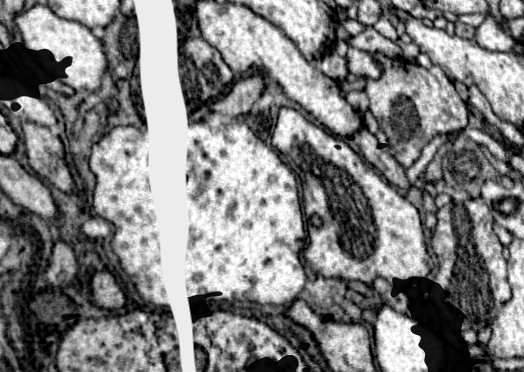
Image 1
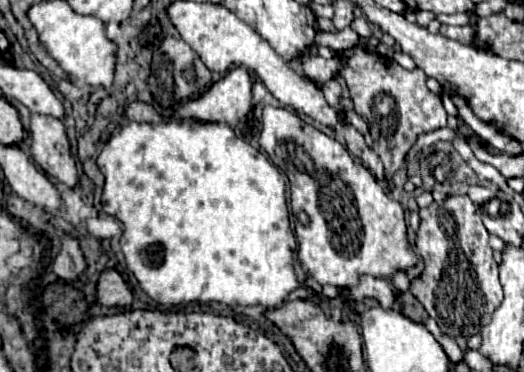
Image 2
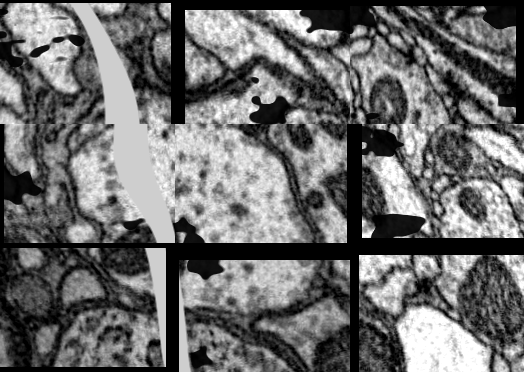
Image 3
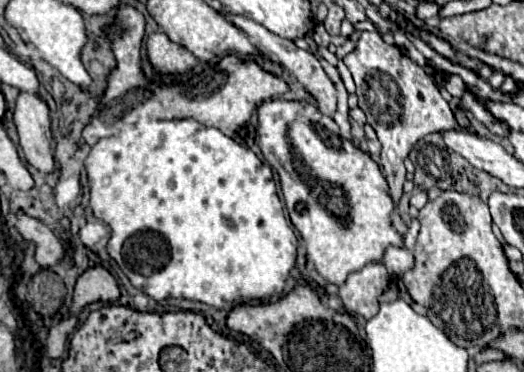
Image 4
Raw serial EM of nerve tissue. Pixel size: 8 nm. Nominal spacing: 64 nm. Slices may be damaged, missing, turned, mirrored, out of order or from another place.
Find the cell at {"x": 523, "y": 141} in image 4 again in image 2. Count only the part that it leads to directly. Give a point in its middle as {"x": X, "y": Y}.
{"x": 509, "y": 167}

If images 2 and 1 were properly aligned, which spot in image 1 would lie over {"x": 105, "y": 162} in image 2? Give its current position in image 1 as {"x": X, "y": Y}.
{"x": 90, "y": 164}

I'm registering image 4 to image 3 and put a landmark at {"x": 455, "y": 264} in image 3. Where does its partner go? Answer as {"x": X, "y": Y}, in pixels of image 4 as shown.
{"x": 429, "y": 263}

